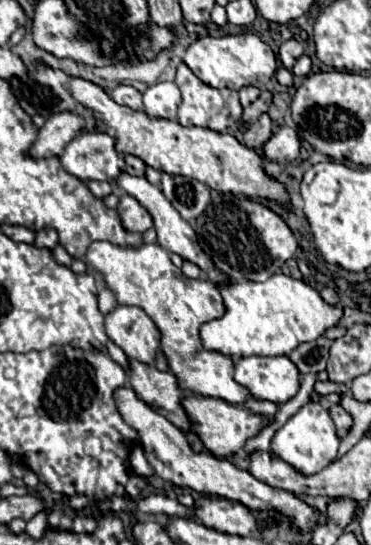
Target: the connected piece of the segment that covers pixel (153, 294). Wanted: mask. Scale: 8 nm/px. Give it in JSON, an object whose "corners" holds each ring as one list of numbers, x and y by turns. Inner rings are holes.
{"corners":[[105,240,91,242,85,252,85,264,89,270,95,270,105,278,117,304,137,304,155,322,161,334,161,350,183,390,221,398,231,404,243,404,249,394,233,380,233,360,223,358,223,354,211,354,199,346,199,326,223,314,223,300,219,298,219,290,215,290,213,282,183,276,183,272,169,260,167,250,159,244,141,244,131,248]]}

